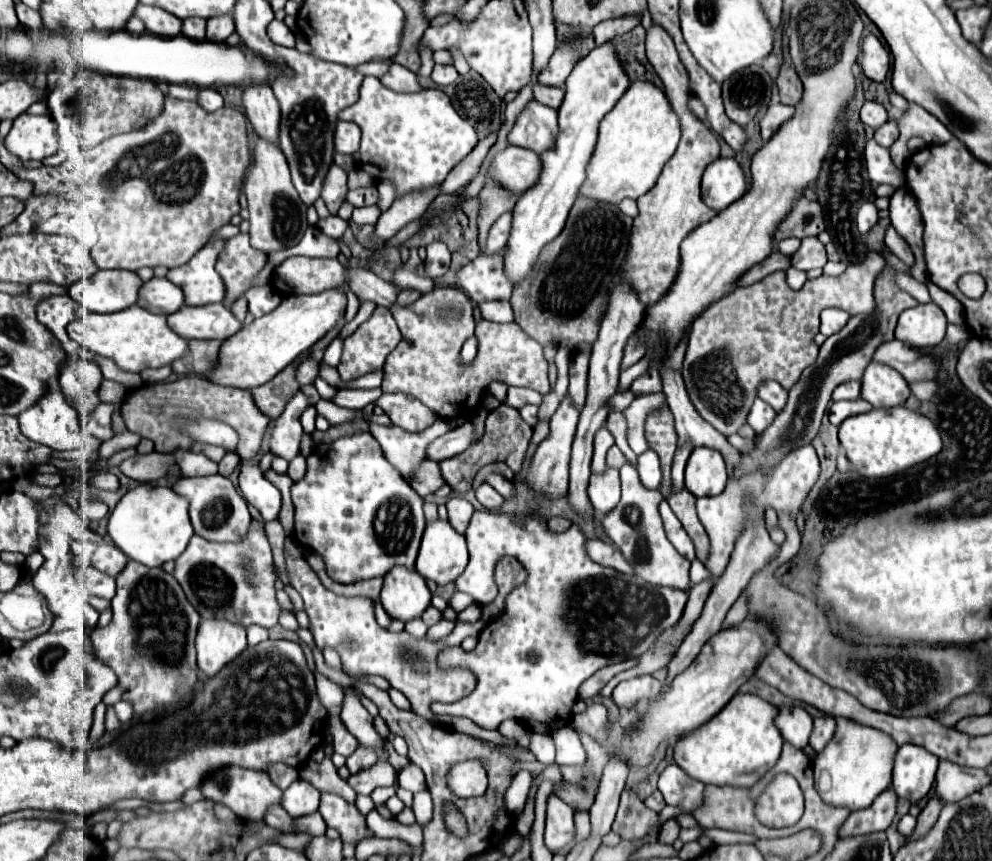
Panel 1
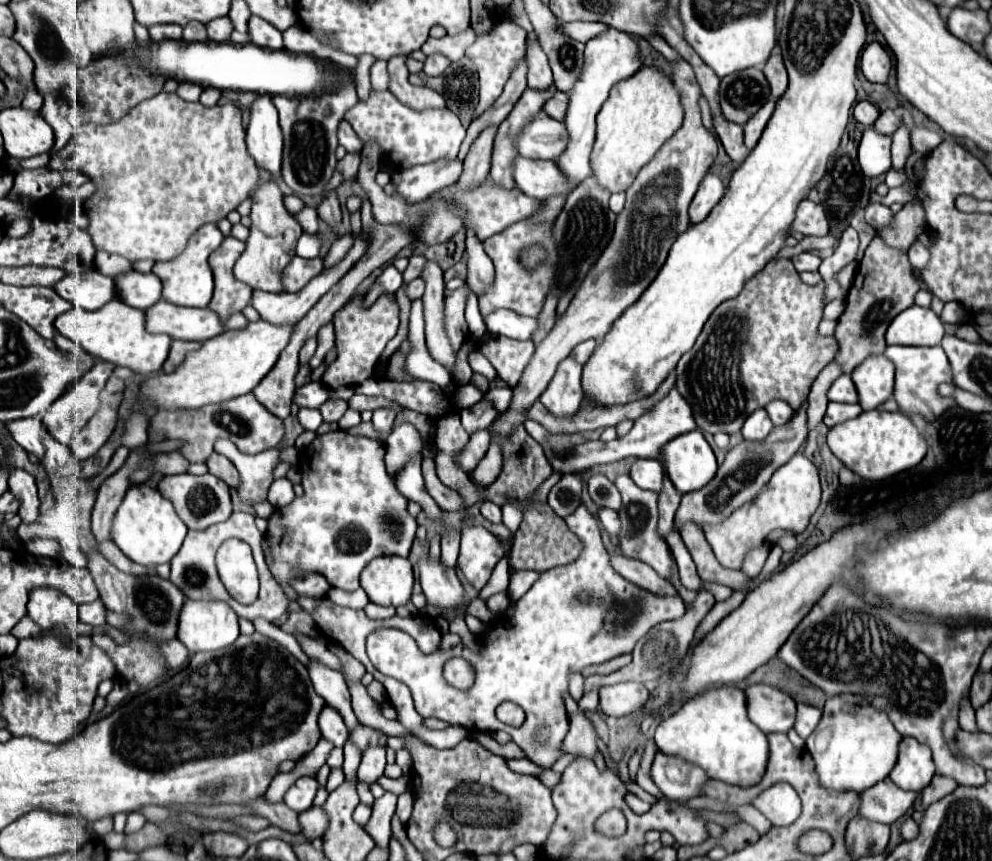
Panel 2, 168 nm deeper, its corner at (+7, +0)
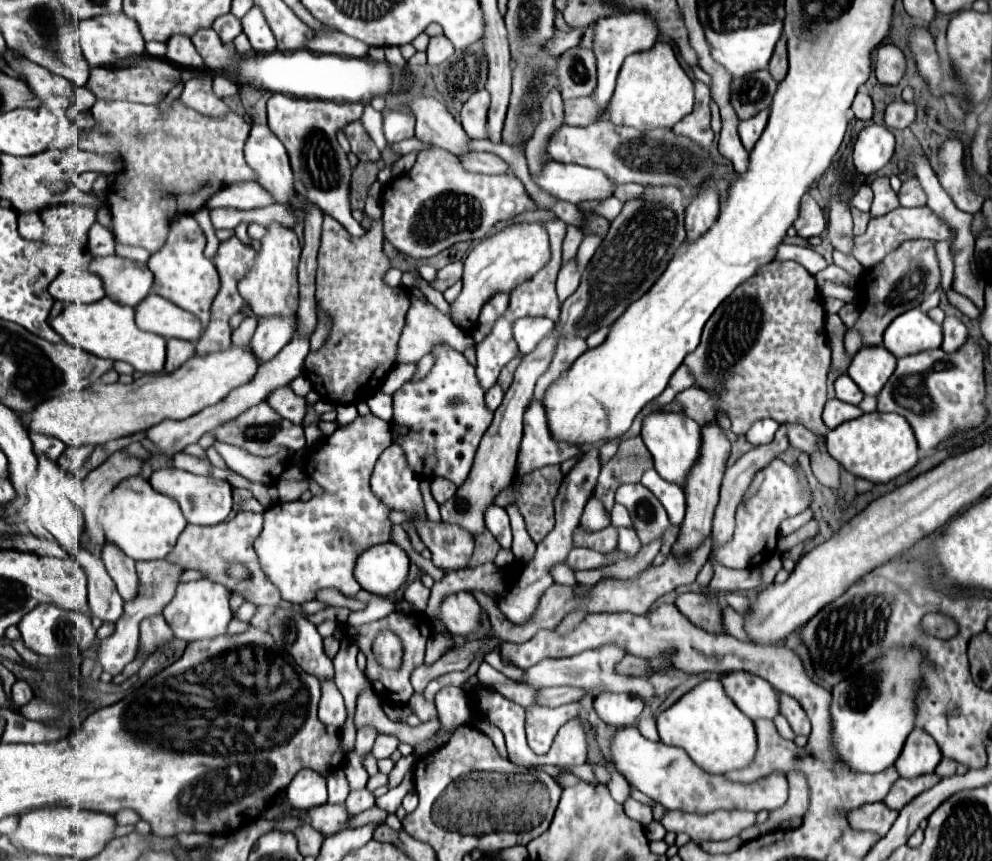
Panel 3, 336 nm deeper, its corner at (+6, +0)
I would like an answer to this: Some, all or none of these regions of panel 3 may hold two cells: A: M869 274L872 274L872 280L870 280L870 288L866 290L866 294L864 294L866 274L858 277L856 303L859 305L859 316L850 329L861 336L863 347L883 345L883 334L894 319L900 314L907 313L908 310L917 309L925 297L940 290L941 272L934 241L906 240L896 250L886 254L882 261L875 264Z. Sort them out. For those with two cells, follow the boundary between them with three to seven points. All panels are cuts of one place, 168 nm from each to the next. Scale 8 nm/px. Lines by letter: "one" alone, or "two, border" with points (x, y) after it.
A: one

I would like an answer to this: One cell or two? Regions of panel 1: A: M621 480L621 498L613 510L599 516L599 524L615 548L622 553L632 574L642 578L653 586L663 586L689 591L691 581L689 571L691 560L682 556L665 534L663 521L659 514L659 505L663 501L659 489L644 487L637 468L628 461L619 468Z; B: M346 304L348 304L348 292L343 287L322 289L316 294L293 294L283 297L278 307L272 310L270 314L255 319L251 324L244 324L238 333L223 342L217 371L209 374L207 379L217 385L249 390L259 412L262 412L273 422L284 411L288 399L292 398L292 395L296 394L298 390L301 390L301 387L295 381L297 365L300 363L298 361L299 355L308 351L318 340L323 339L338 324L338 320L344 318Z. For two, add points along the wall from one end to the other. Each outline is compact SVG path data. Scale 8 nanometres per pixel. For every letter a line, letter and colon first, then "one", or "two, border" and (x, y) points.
A: one
B: two, border (297, 360), (292, 361), (263, 384), (249, 390)

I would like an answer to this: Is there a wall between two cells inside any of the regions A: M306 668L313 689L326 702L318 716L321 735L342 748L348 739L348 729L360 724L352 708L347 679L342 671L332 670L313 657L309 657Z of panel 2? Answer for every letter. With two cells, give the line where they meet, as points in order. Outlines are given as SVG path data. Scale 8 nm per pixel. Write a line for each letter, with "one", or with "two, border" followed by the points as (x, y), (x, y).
A: two, border (326, 703), (338, 712), (348, 728)

